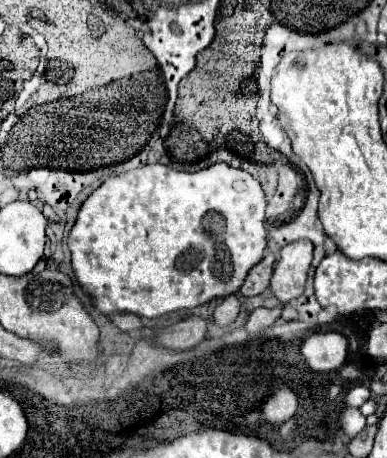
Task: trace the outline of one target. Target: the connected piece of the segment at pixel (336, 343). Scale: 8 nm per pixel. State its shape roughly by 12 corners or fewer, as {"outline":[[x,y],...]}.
{"outline":[[314,332],[302,342],[312,372],[336,372],[348,360],[348,338]]}

